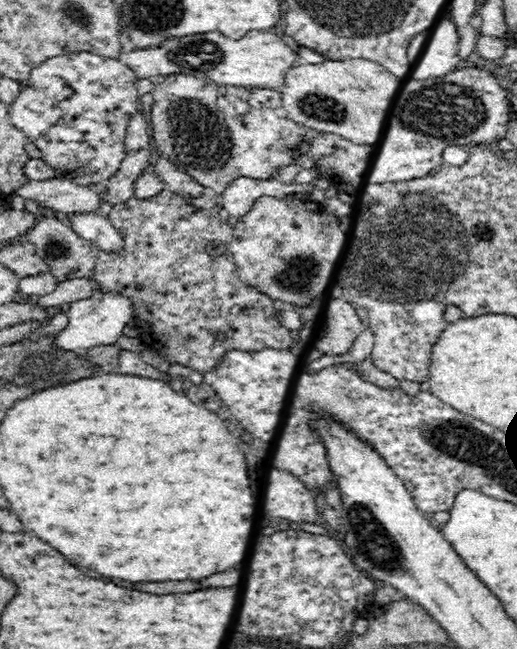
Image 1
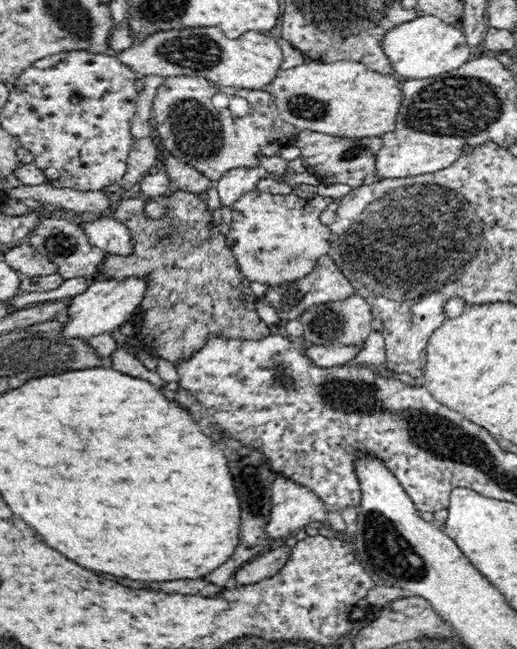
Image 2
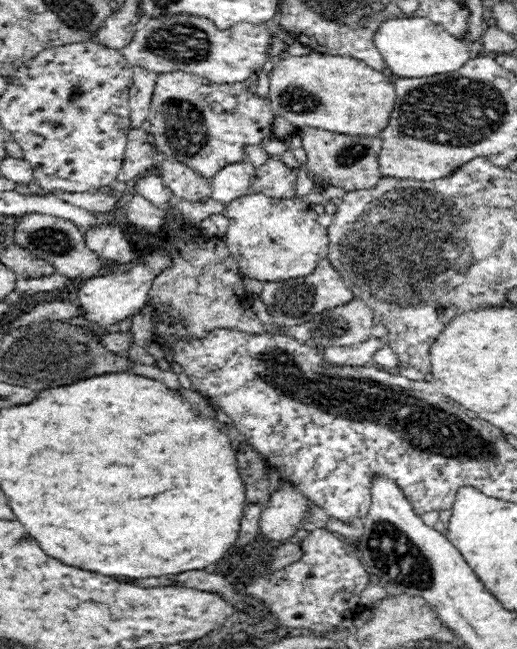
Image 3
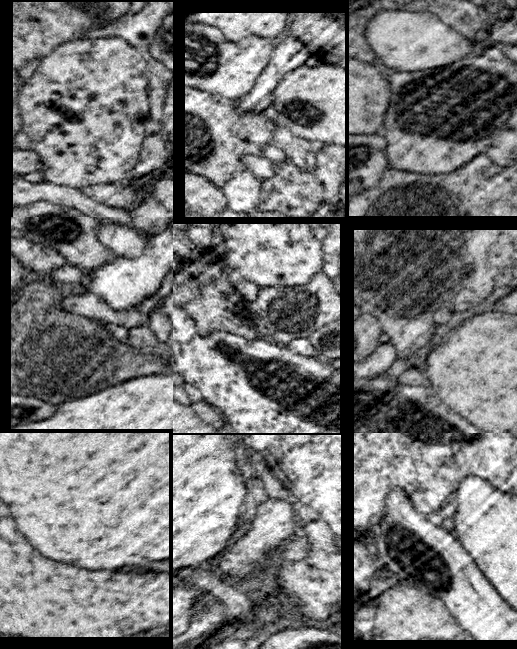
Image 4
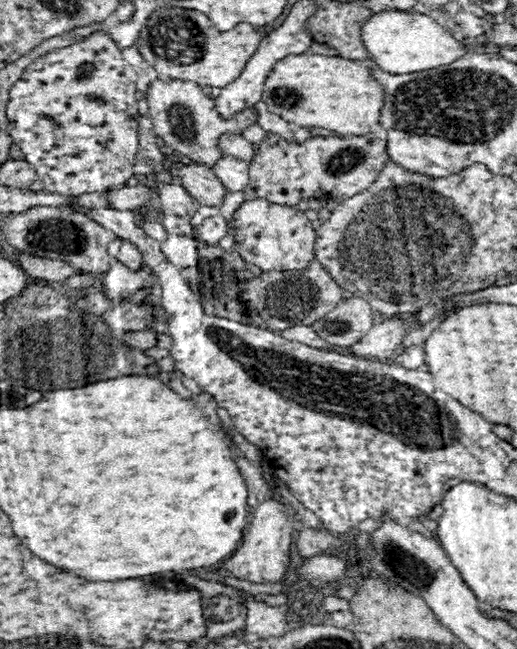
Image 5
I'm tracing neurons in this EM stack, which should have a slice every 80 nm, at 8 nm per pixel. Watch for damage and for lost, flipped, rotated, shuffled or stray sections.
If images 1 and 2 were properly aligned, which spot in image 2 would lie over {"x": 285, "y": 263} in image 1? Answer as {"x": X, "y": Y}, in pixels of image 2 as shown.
{"x": 271, "y": 254}

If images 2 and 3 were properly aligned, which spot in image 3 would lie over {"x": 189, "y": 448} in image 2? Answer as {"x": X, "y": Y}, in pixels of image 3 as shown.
{"x": 196, "y": 439}

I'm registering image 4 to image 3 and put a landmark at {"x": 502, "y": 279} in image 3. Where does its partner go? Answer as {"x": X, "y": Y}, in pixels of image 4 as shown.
{"x": 505, "y": 287}

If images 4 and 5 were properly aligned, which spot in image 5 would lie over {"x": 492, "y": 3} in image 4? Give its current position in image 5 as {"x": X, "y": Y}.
{"x": 490, "y": 9}

